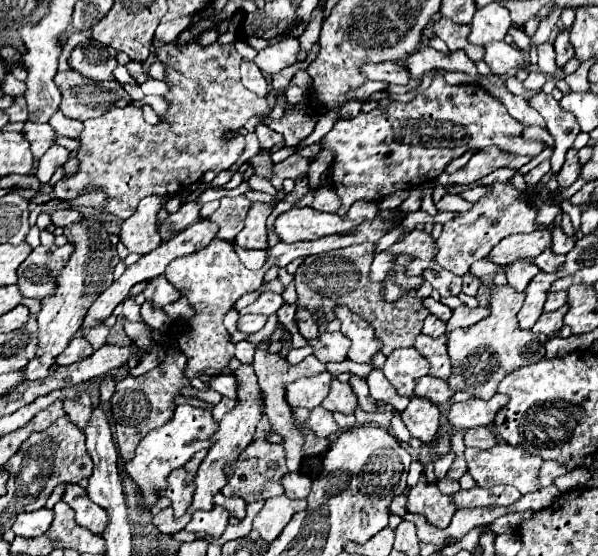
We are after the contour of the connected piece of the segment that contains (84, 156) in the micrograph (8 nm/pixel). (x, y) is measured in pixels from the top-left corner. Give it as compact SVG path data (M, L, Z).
M173 42L157 50L161 62L165 68L165 82L171 86L169 94L165 94L165 100L169 102L169 110L161 118L157 126L151 126L145 122L142 109L132 105L124 108L113 107L103 116L95 120L85 120L85 130L81 132L81 148L77 152L79 156L79 170L71 176L63 176L55 186L53 194L59 200L71 202L79 192L87 188L99 188L107 194L105 212L111 212L119 216L121 220L129 218L135 210L139 200L145 196L159 196L161 200L169 200L173 196L179 196L183 190L191 188L207 170L223 172L229 170L237 158L241 156L245 148L245 138L242 135L227 139L226 134L235 132L245 126L245 122L255 114L267 114L271 108L265 98L259 98L251 90L247 90L241 84L239 76L239 64L241 56L231 44L211 44L211 46L199 46L195 42L177 48Z

